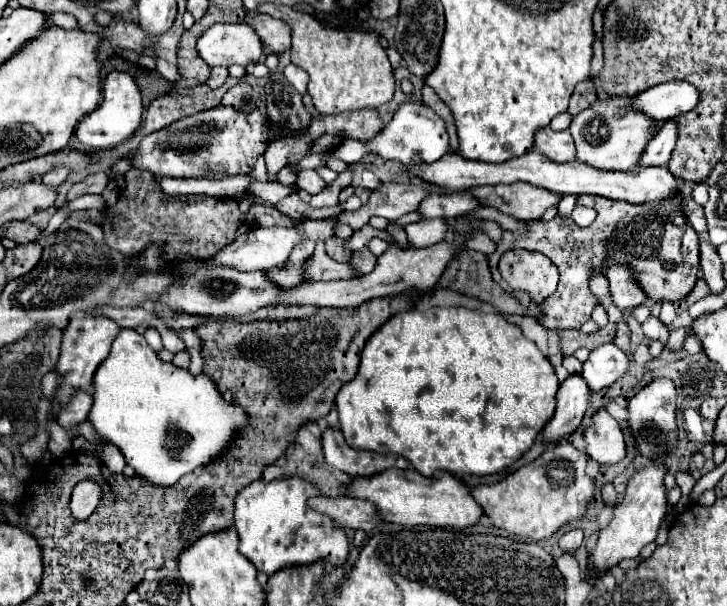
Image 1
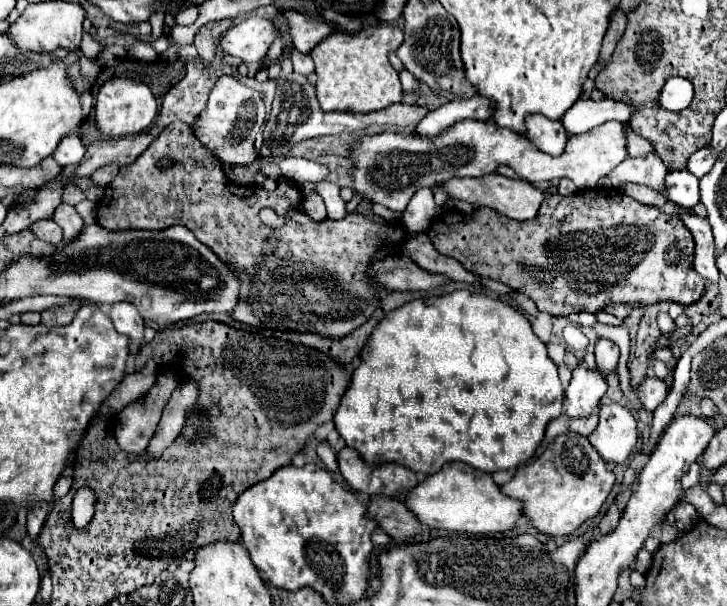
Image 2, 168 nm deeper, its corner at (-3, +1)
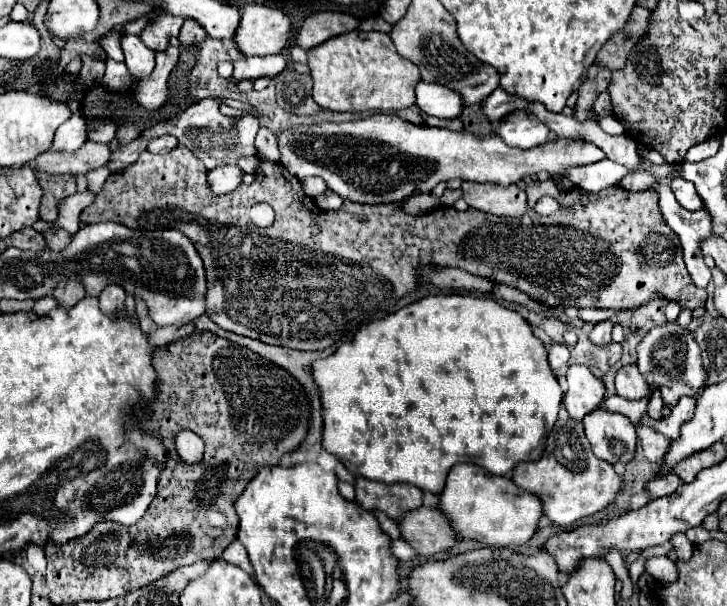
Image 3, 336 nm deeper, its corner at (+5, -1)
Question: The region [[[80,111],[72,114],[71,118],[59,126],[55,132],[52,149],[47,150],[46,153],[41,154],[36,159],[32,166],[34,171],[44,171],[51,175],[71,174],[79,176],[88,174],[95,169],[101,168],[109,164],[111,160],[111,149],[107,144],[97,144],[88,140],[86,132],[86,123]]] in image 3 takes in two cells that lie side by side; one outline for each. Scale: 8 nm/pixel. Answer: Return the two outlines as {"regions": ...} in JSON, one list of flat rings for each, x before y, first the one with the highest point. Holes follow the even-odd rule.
{"regions":[[[80,111,72,114,71,118,59,126,55,132,52,150,73,152,88,140,86,123]],[[86,140,79,150,73,152,47,150,32,166,34,171,41,170,51,175,74,174,76,177,106,166,111,160,111,154,109,145]]]}

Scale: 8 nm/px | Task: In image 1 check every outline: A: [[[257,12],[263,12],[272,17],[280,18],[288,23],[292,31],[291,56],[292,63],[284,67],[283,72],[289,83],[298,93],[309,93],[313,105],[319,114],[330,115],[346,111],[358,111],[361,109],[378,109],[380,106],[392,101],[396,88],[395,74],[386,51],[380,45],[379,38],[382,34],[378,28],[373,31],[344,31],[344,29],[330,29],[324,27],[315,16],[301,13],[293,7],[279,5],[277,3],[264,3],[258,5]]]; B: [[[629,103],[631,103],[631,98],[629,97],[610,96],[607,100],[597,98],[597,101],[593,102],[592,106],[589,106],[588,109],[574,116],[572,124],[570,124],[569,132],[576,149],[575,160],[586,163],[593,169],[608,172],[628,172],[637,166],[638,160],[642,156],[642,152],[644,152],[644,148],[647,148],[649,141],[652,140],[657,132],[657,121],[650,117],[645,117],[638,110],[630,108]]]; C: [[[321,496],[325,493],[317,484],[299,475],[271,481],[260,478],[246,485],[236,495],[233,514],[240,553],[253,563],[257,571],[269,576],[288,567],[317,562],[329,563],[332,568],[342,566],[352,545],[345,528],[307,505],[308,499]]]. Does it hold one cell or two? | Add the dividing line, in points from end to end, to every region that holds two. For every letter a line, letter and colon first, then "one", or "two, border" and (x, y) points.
A: two, border (292, 63), (297, 64), (308, 75), (307, 91)
B: one
C: one

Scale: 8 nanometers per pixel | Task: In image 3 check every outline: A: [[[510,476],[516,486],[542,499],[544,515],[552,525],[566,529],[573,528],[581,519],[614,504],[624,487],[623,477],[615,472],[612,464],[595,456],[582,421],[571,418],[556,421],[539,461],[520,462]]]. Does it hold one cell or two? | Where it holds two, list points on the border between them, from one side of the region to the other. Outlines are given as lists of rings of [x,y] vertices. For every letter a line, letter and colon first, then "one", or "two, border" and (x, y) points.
A: one

